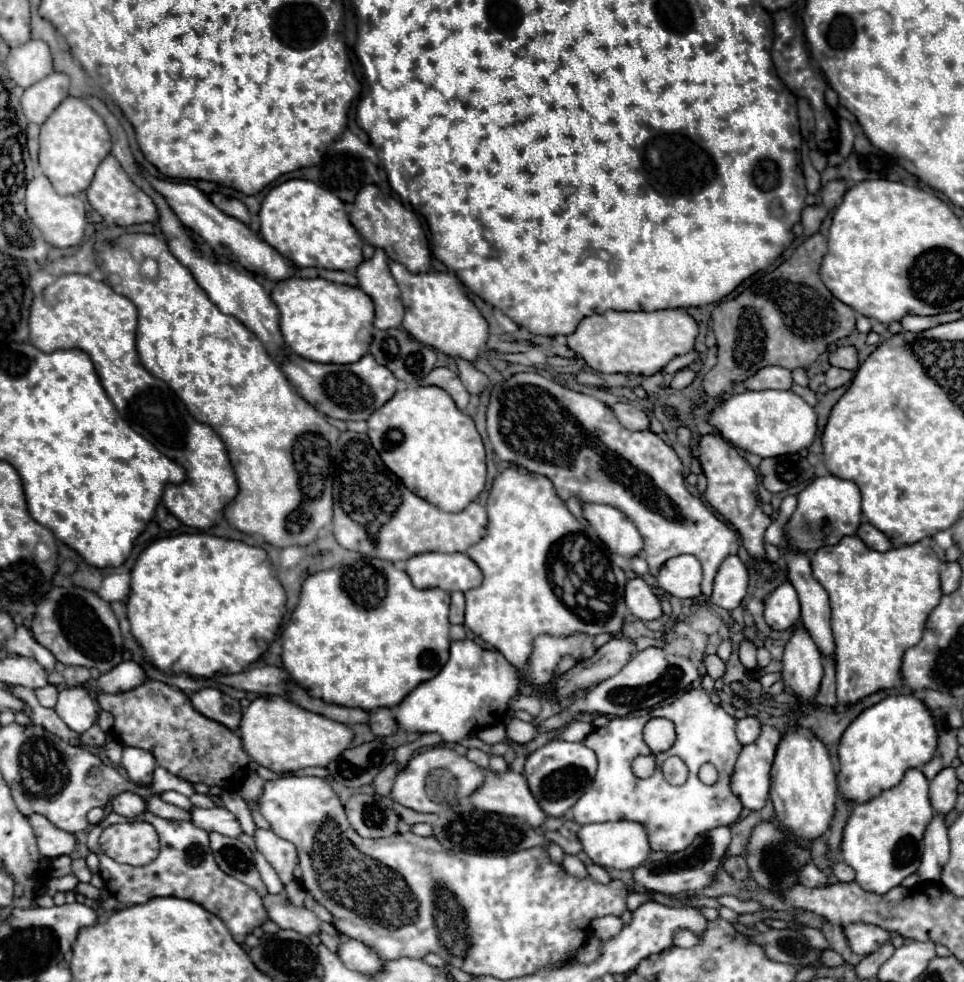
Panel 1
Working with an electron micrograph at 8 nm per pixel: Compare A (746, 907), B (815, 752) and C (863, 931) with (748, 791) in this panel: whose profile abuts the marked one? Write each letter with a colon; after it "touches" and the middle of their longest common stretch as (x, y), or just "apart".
A: apart
B: touches (772, 765)
C: apart

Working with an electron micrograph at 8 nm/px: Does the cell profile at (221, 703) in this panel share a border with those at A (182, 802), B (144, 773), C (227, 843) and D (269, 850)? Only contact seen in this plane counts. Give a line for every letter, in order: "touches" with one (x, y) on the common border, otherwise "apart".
A: apart
B: apart
C: apart
D: apart

